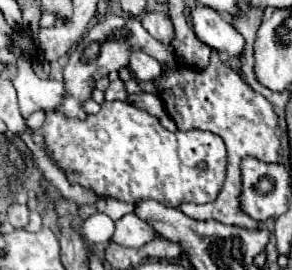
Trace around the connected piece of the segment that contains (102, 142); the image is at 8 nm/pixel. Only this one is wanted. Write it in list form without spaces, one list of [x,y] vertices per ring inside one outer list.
[[[103,101],[97,115],[89,115],[85,121],[65,119],[53,111],[41,127],[49,151],[53,151],[57,165],[67,173],[67,179],[83,187],[91,187],[99,197],[113,197],[125,203],[137,203],[145,199],[159,201],[165,207],[179,207],[181,203],[211,203],[217,199],[227,171],[227,149],[223,139],[211,131],[167,131],[157,117],[127,103],[127,101]]]

